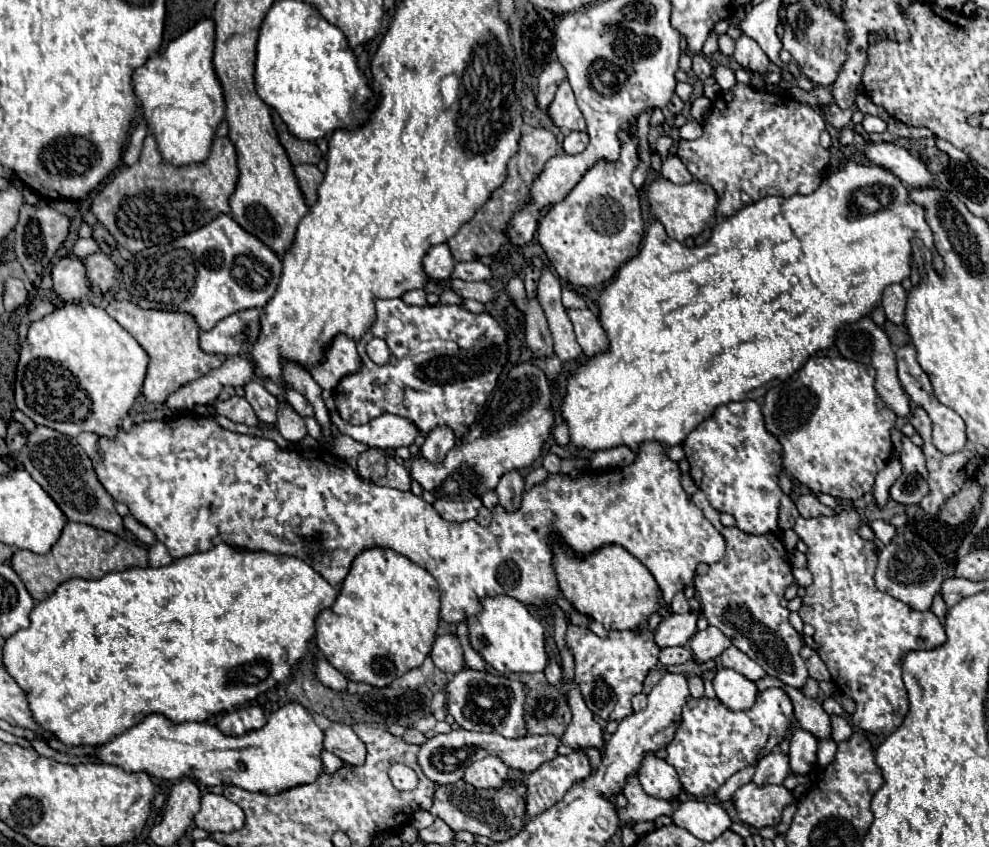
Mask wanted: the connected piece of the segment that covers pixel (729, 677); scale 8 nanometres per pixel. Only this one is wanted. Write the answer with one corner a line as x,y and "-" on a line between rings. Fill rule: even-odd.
720,669
714,677
714,691
716,697
730,709
730,711
746,711
756,701
756,685
736,673
734,669

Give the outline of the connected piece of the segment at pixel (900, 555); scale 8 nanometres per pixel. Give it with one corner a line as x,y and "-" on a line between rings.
904,531
894,537
890,545
886,545
878,555
876,567
876,587
894,599
910,605
916,611
928,611
932,607
934,597
940,593
940,585
946,577
944,567
940,565
938,553
916,533

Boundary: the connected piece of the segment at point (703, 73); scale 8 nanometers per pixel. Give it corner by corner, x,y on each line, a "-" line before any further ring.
694,53
694,55
692,55
692,71
694,71
694,73
698,75
698,79
702,79
702,81
706,81
706,79
712,75
710,63
708,63
706,57
700,55
700,53

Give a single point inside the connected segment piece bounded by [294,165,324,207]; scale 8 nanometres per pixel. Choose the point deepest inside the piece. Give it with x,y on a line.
310,176

